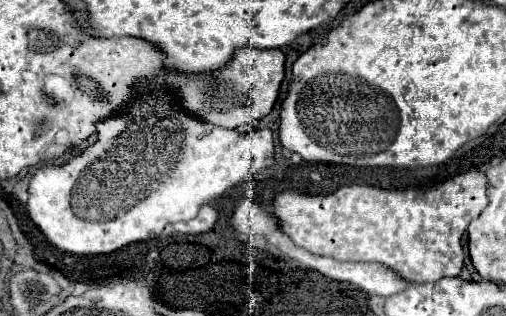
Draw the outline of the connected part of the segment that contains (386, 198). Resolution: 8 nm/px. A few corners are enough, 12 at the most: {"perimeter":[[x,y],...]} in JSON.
{"perimeter":[[486,175],[274,197],[298,247],[382,263],[410,283],[460,275]]}

